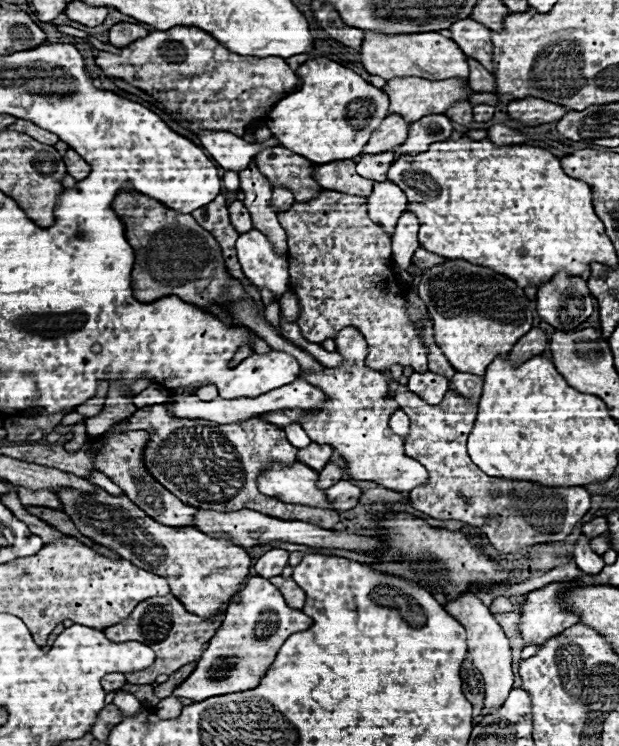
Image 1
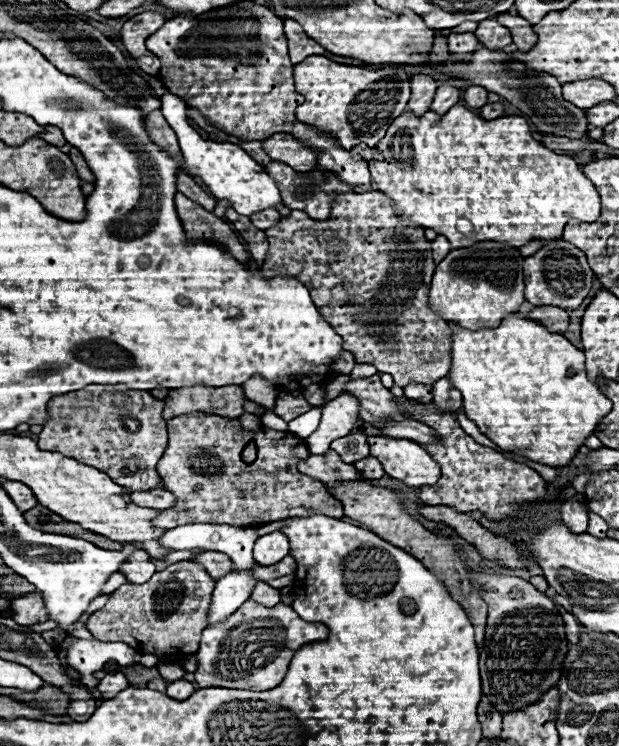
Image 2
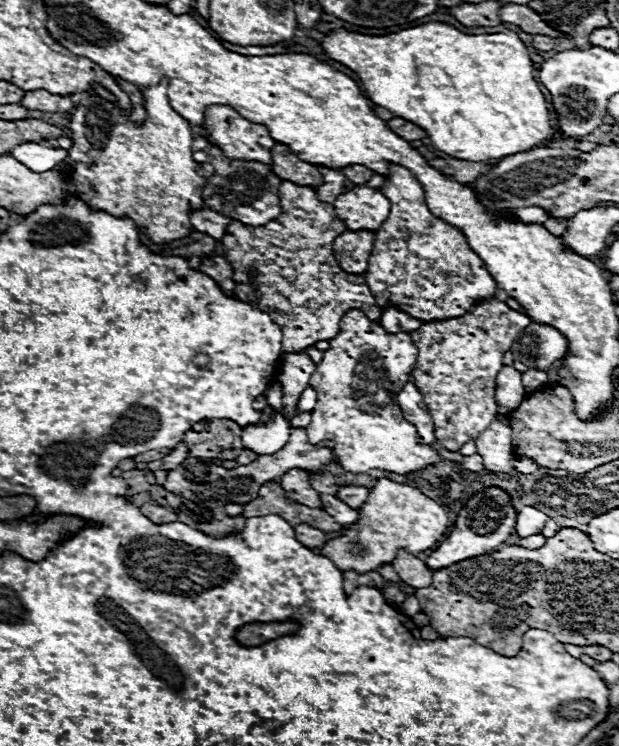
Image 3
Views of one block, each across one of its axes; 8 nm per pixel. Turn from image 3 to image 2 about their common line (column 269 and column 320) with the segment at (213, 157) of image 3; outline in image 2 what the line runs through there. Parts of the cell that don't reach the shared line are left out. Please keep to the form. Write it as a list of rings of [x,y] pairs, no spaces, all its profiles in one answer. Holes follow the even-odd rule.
[[[270,162],[266,166],[266,172],[270,172],[270,176],[274,176],[274,180],[278,182],[280,194],[282,194],[282,202],[284,206],[288,206],[290,210],[302,210],[306,212],[312,220],[328,220],[330,212],[332,212],[332,202],[336,200],[336,196],[346,194],[346,192],[354,192],[354,186],[342,182],[334,172],[324,170],[322,166],[316,166],[310,172],[296,172],[292,170],[288,164],[284,162]],[[318,174],[320,174],[320,184],[318,184]]]

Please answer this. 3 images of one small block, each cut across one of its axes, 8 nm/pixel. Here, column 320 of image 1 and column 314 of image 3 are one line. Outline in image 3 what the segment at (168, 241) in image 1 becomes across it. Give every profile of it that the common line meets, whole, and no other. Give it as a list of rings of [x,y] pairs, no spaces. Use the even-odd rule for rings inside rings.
[[[306,352],[282,354],[278,382],[282,384],[282,408],[286,410],[288,416],[296,414],[296,402],[302,390],[308,386],[308,380],[314,374],[314,370],[316,364],[310,360]]]

